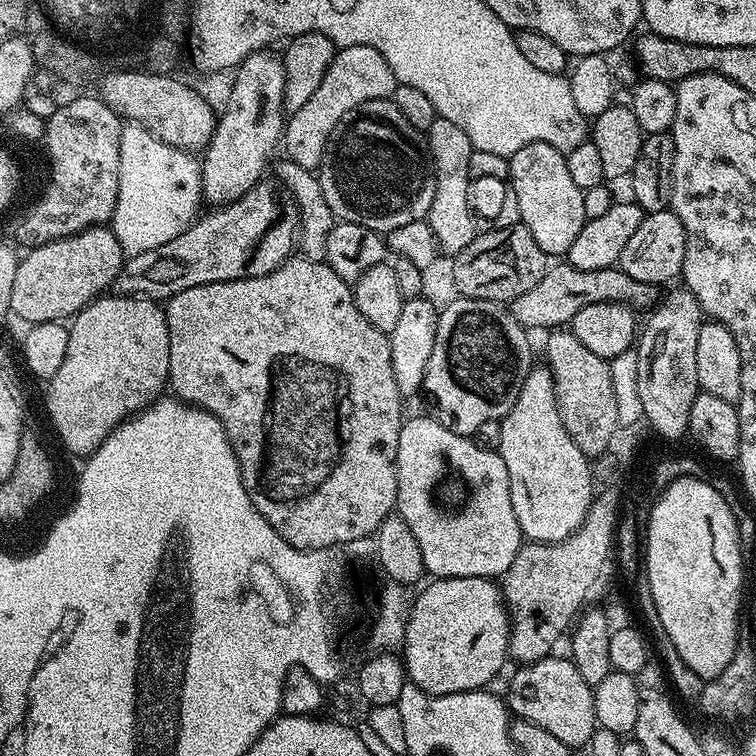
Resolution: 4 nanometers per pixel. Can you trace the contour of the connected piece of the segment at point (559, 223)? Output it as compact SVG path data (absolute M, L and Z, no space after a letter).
M530 142L510 157L508 180L514 194L518 194L520 223L534 234L534 242L542 246L549 258L563 257L574 246L574 238L578 238L586 220L586 209L582 206L584 191L575 184L566 167L565 153L546 142Z

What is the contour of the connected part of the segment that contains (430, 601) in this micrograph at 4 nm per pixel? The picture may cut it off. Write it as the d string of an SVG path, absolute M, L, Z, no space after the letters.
M486 576L436 578L428 583L419 589L421 592L411 601L408 624L404 627L402 659L407 679L422 689L427 696L487 689L488 683L495 676L501 675L500 667L503 666L504 659L507 661L510 656L510 622L501 585Z

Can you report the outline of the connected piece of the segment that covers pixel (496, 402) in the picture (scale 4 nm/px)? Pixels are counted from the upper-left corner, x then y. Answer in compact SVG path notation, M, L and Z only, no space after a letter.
M456 298L453 304L441 307L423 387L436 407L435 419L459 436L469 438L478 426L503 420L518 402L522 382L526 382L534 367L528 336L507 307L489 300Z

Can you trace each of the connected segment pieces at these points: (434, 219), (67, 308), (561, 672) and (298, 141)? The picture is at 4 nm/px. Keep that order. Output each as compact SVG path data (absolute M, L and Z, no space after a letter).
M437 118L434 126L430 126L430 130L426 134L428 141L428 153L432 156L432 163L436 173L436 185L434 186L434 202L430 202L430 210L427 214L427 222L434 230L434 238L436 243L440 245L441 253L455 254L462 251L466 246L470 246L470 242L478 235L476 223L470 214L470 205L466 203L466 190L468 189L470 166L470 154L474 151L470 138L466 138L466 130L461 130L458 126L454 126L454 122Z
M111 227L90 228L79 236L69 236L66 240L55 240L53 244L29 248L20 256L18 274L14 274L14 290L10 293L10 312L14 317L25 320L25 325L42 322L71 321L98 296L103 296L115 285L124 268L126 254L113 234Z
M559 654L547 656L533 664L515 669L508 681L506 707L513 717L534 723L554 734L571 750L583 749L590 742L598 727L594 714L593 685L582 679L582 674L572 665L571 659L564 660Z
M370 46L339 49L326 70L326 78L322 78L318 90L314 90L314 95L306 101L306 106L287 117L282 141L283 151L288 151L285 152L287 159L303 168L319 169L330 134L340 119L367 100L389 99L396 86L394 70L390 70L386 58L382 58L378 50Z

